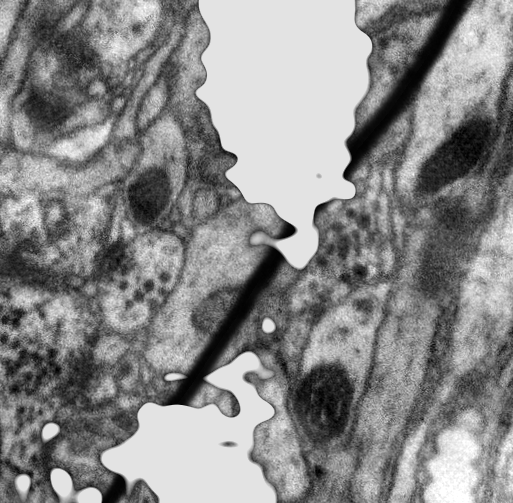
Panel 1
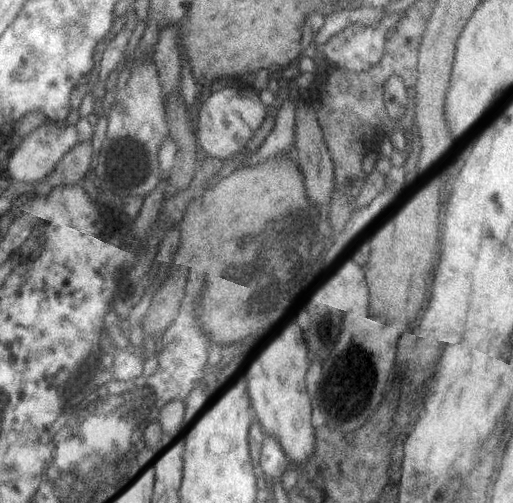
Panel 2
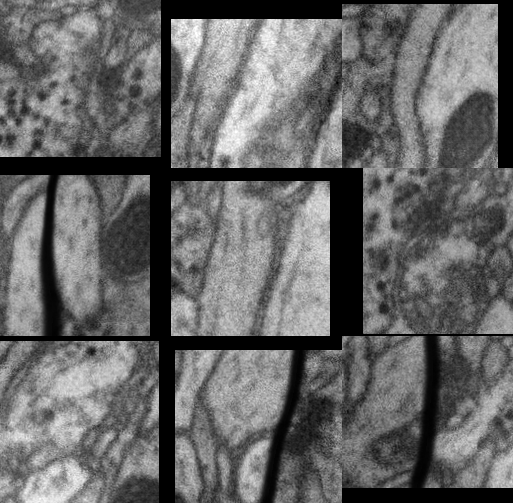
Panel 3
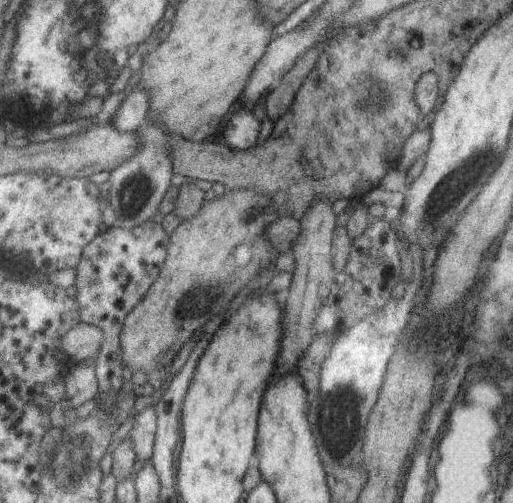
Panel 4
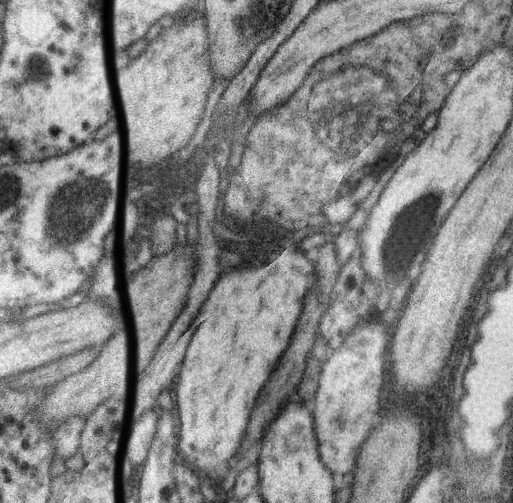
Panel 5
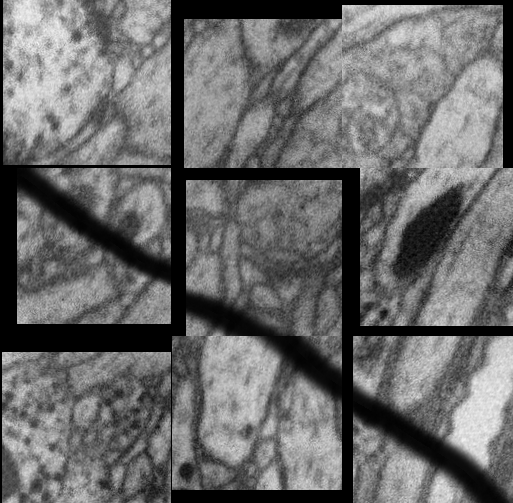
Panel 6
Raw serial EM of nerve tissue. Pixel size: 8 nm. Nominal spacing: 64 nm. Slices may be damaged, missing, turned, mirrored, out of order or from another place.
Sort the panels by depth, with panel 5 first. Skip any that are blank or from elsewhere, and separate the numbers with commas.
5, 6, 4, 1, 3, 2

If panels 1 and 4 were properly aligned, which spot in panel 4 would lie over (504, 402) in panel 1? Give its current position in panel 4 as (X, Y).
(511, 406)

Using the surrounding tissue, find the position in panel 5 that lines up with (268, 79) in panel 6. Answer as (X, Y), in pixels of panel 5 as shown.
(237, 66)

